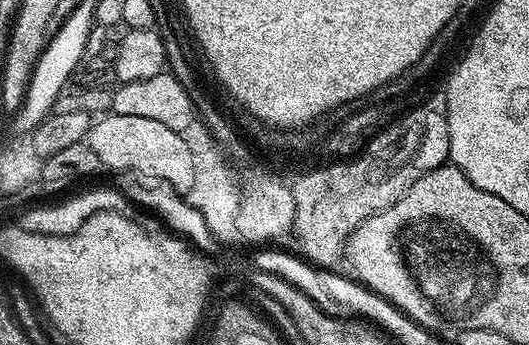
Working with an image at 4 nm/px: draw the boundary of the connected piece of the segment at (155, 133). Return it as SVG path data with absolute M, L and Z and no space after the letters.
M105 114L101 120L92 125L87 143L95 154L99 154L99 162L106 168L113 168L114 173L140 172L142 176L163 178L163 182L171 182L175 190L186 194L194 182L194 167L191 166L191 153L181 133L167 130L152 118L127 118Z

